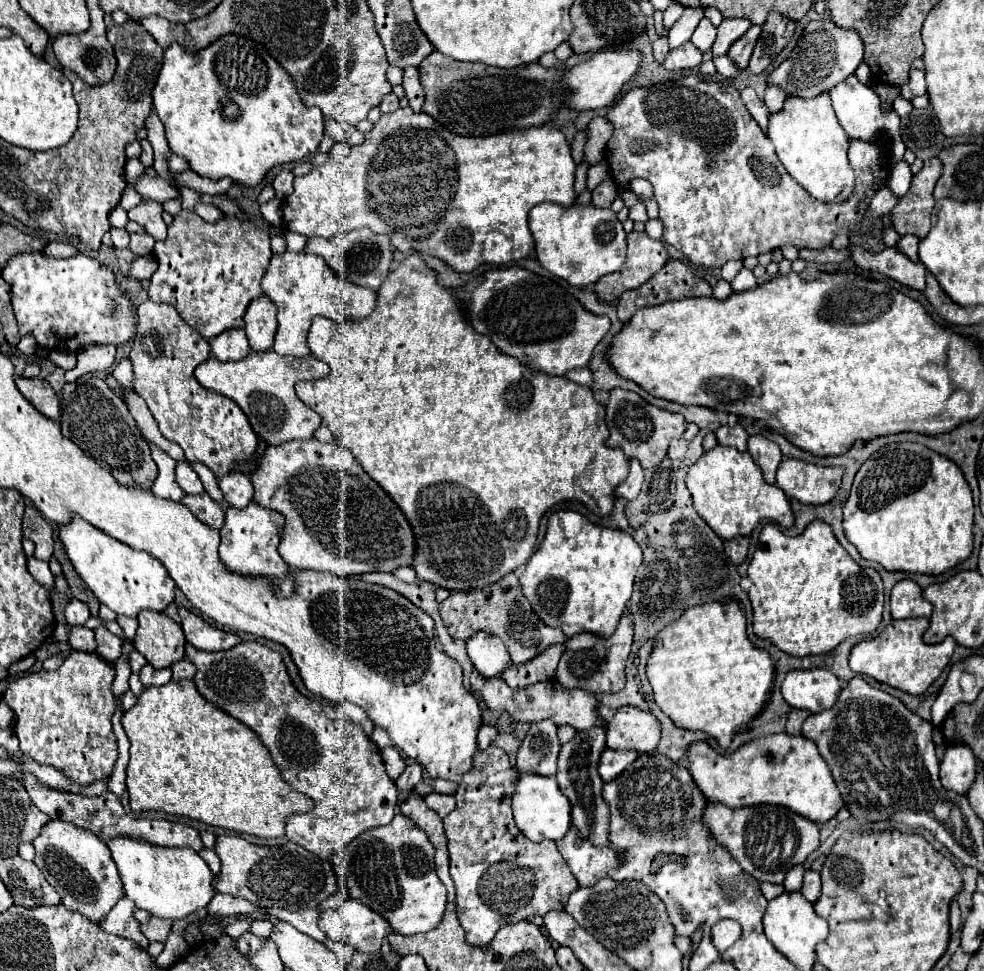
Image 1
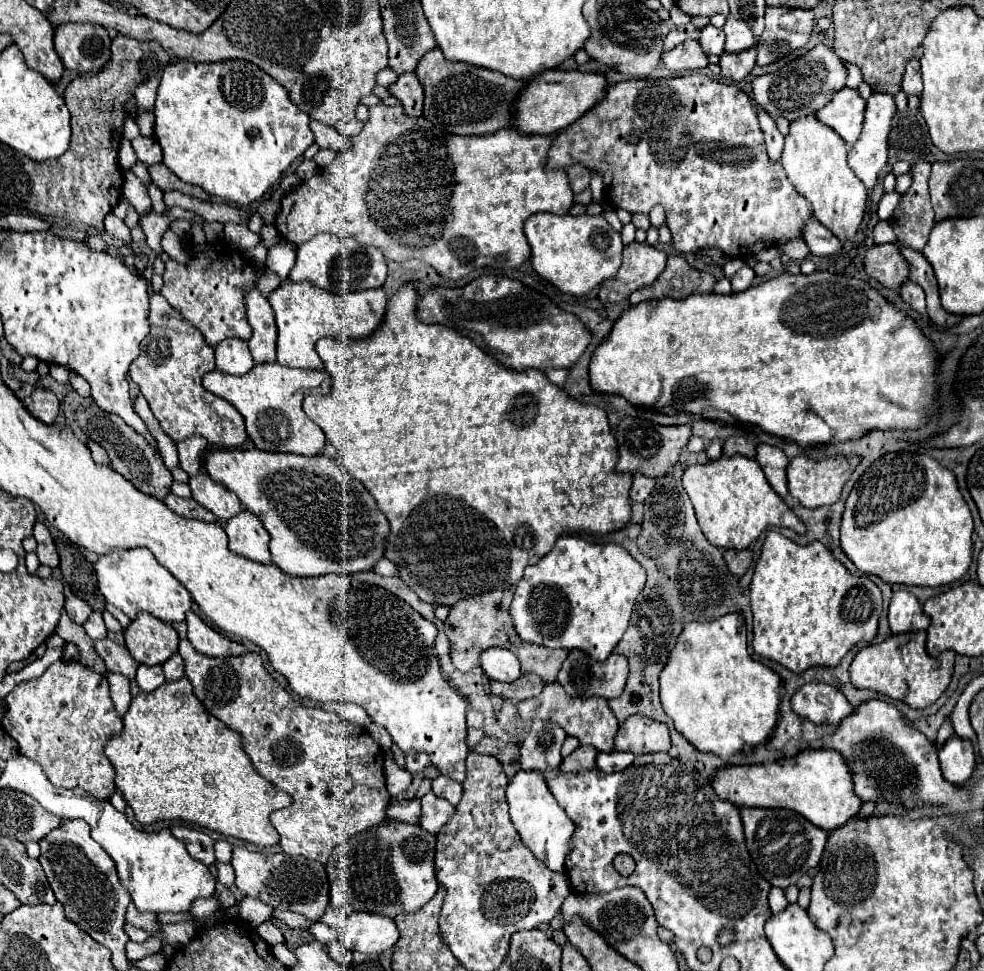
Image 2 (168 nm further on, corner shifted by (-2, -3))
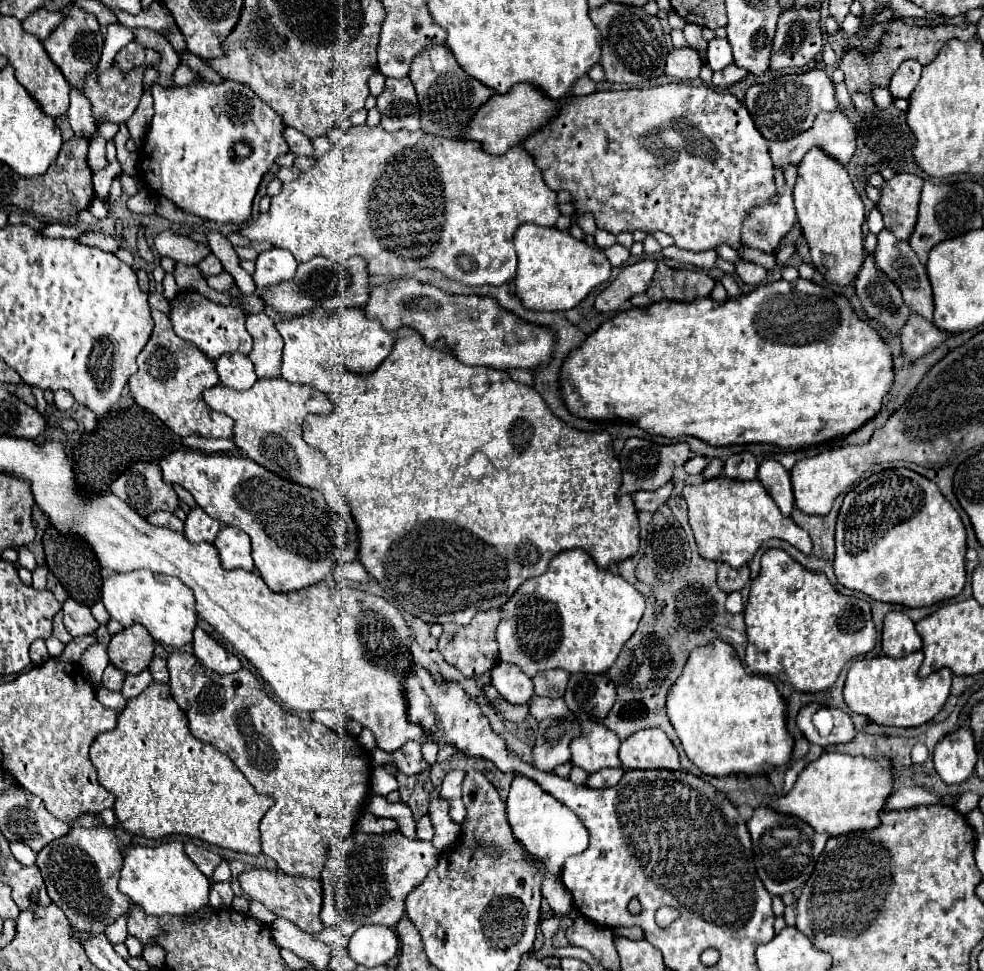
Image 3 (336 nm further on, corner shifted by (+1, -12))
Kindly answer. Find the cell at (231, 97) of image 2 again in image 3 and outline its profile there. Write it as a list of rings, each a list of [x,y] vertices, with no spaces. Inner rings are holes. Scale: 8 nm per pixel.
[[[199,80],[189,86],[151,86],[151,96],[155,102],[155,116],[151,120],[147,138],[143,142],[141,158],[141,176],[145,184],[175,202],[181,210],[197,214],[215,222],[235,222],[241,224],[251,218],[253,198],[263,176],[271,170],[275,160],[283,154],[289,154],[289,144],[285,144],[285,122],[269,104],[265,104],[247,84],[225,80],[213,84],[209,80]],[[247,142],[251,154],[241,158],[235,154],[235,144]]]

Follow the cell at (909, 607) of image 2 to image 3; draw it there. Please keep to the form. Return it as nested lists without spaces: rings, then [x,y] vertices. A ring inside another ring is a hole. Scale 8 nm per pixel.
[[[891,610],[883,622],[883,652],[887,656],[905,656],[921,650],[923,640],[911,618],[901,610]]]

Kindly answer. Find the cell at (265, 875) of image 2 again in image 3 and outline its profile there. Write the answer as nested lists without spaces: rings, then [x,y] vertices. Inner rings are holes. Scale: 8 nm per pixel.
[[[253,868],[247,870],[243,874],[239,874],[239,884],[243,888],[245,894],[249,894],[251,900],[261,902],[267,910],[271,910],[273,914],[291,920],[293,924],[297,924],[301,930],[315,934],[323,928],[321,920],[319,920],[319,912],[323,906],[323,890],[321,890],[321,882],[315,878],[303,878],[303,876],[289,876],[277,870],[267,870],[267,868]]]

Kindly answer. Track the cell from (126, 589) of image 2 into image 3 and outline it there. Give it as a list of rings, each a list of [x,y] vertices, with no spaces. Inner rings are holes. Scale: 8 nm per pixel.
[[[133,570],[125,574],[113,574],[103,582],[101,602],[105,604],[109,616],[123,626],[141,624],[147,632],[163,644],[171,644],[175,648],[191,644],[193,628],[197,624],[195,600],[191,590],[173,576],[155,574],[151,570]]]

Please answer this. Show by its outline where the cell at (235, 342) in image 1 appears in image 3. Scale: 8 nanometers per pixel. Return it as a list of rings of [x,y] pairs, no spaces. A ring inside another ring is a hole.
[[[223,354],[215,360],[215,368],[221,384],[233,390],[249,390],[257,382],[253,364],[245,354]]]

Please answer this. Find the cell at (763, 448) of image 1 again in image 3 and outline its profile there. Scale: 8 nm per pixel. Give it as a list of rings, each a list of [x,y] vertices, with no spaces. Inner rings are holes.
[[[773,458],[763,460],[757,470],[757,480],[763,484],[763,488],[769,492],[769,496],[775,500],[783,516],[789,516],[793,510],[793,490],[791,490],[791,480],[789,472]]]

